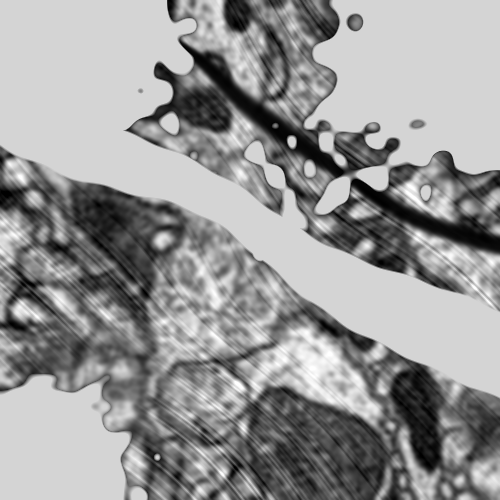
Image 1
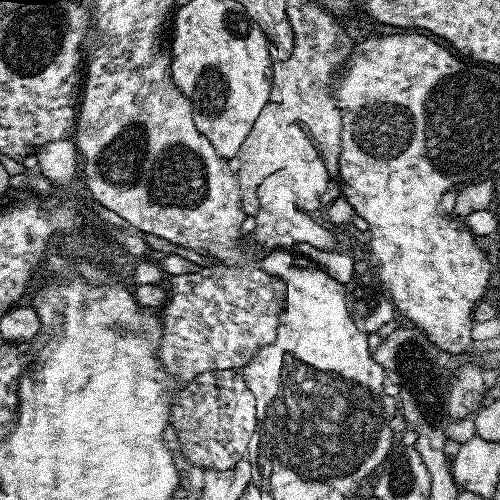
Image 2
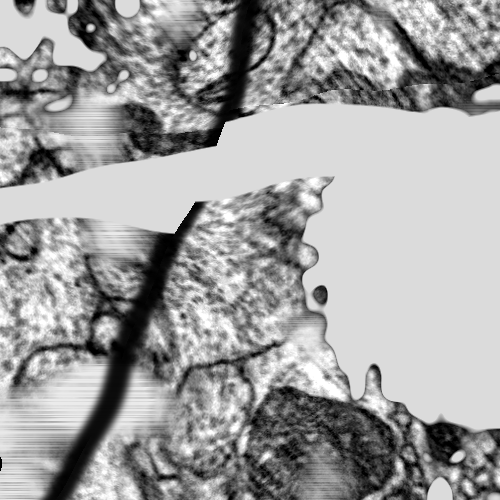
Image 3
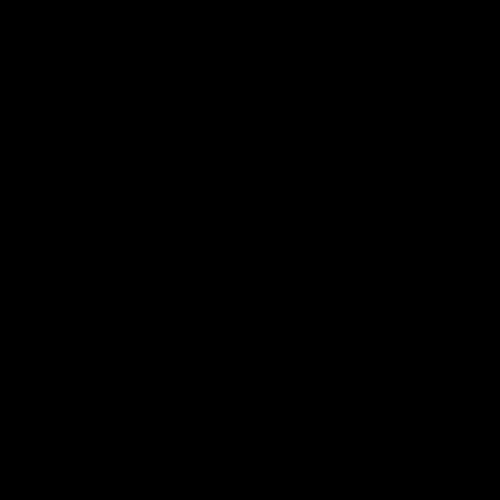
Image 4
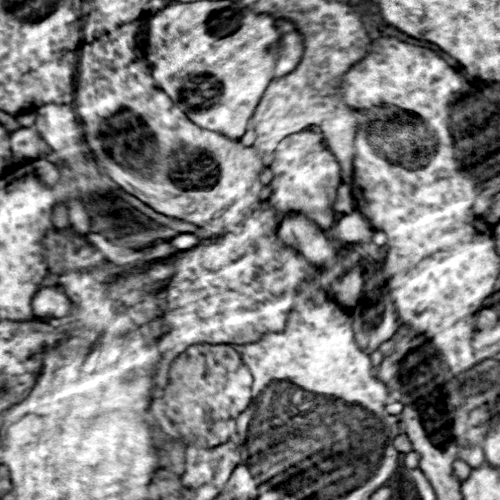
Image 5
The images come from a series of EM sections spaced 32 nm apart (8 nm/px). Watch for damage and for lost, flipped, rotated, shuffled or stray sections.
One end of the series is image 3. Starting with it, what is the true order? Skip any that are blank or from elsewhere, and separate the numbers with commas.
3, 1, 5, 2

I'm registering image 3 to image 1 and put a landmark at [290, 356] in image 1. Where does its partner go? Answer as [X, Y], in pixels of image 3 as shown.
[296, 354]

